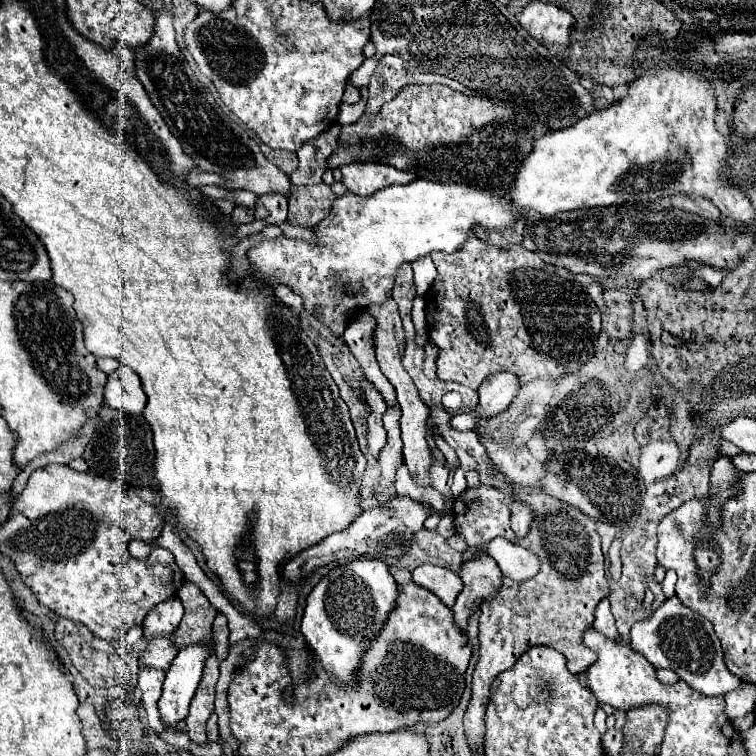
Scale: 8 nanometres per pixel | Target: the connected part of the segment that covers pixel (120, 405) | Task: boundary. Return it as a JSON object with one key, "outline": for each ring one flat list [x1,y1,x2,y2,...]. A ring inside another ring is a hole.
{"outline":[[125,365,117,367,107,377,105,401,115,409,123,409,127,413,139,415,145,407,147,397,145,397,145,391,141,389,141,381,139,381,137,373]]}

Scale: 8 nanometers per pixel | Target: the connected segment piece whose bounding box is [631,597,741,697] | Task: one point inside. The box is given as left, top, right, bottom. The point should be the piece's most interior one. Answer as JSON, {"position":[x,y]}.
{"position":[675,637]}

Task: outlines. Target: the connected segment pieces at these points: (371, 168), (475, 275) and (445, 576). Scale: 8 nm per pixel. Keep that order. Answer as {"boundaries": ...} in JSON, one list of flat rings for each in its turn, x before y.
{"boundaries":[[[363,161,341,165,339,169,343,173,343,185,361,197,369,197,389,185,407,185,417,179,415,171,401,171,385,163]],[[471,235,471,241,465,241,465,245,455,253,434,251,430,256,436,266,437,277,425,293,425,301,429,337,439,349,439,379,479,389,487,375,513,371,521,377,521,385,525,385,535,377,559,377,573,373,593,357,595,341,601,333,601,311,587,295,585,287,577,283,573,273,567,269,547,265,523,245,499,249,475,235]],[[421,565,413,571,413,583,435,593,447,607,451,607,461,591,461,577,447,567]]]}

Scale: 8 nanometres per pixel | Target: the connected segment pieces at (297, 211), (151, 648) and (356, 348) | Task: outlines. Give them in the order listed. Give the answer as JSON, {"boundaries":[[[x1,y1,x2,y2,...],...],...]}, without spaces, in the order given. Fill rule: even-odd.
{"boundaries":[[[303,185,293,187,289,197,289,219,287,223,299,227,315,227,329,215,335,195,329,185]],[[159,635,159,637,151,637,147,639,147,645,139,657,141,667,155,667,161,671,167,671,171,661,175,659,177,653,177,645,175,641,171,641,169,635]],[[361,313,355,321,351,321,343,333,343,341,347,343,349,351,355,355,359,361,363,373,367,379,375,385,375,389,385,397,387,407,397,405,395,401,395,389,387,381,387,377,381,373,379,363,375,359,375,347,373,347,373,329,375,329,375,319]]]}

